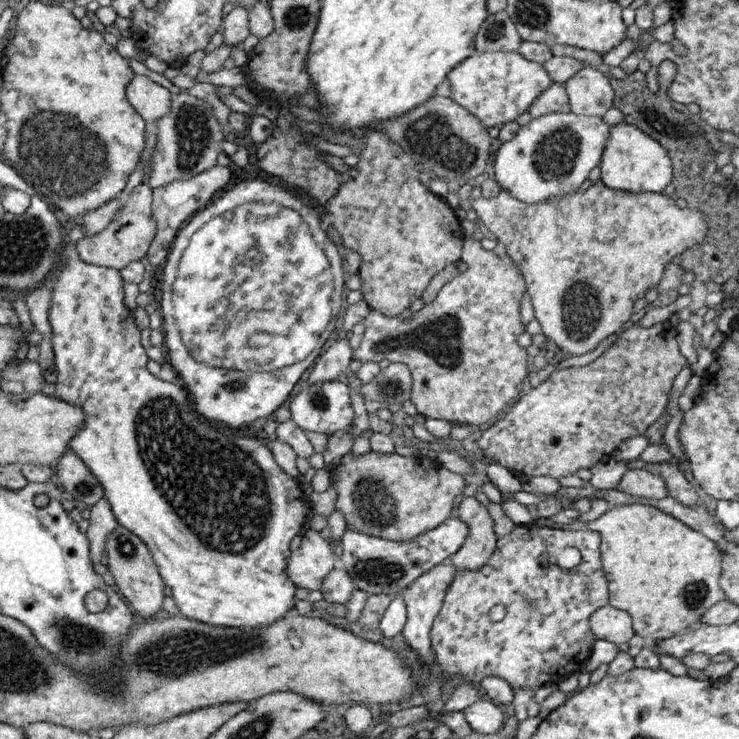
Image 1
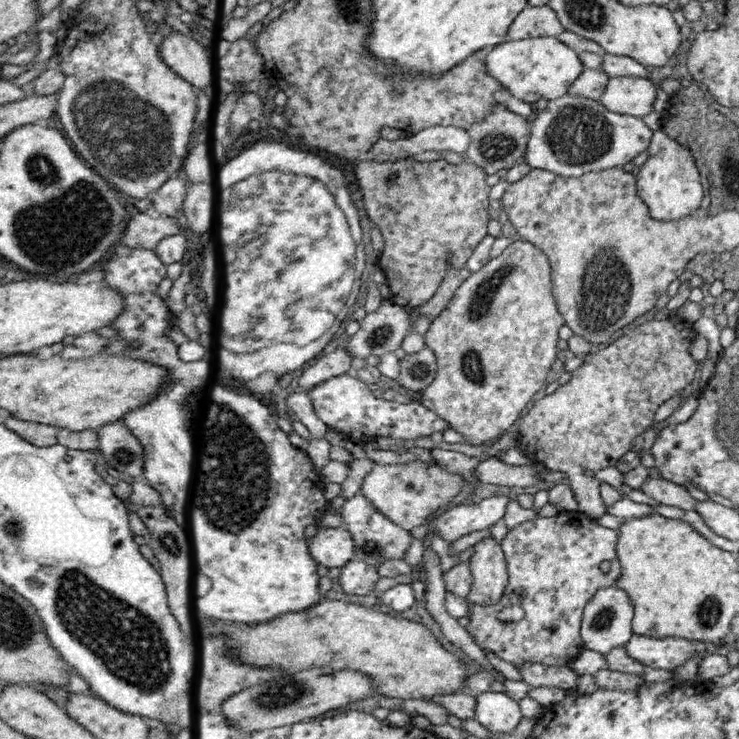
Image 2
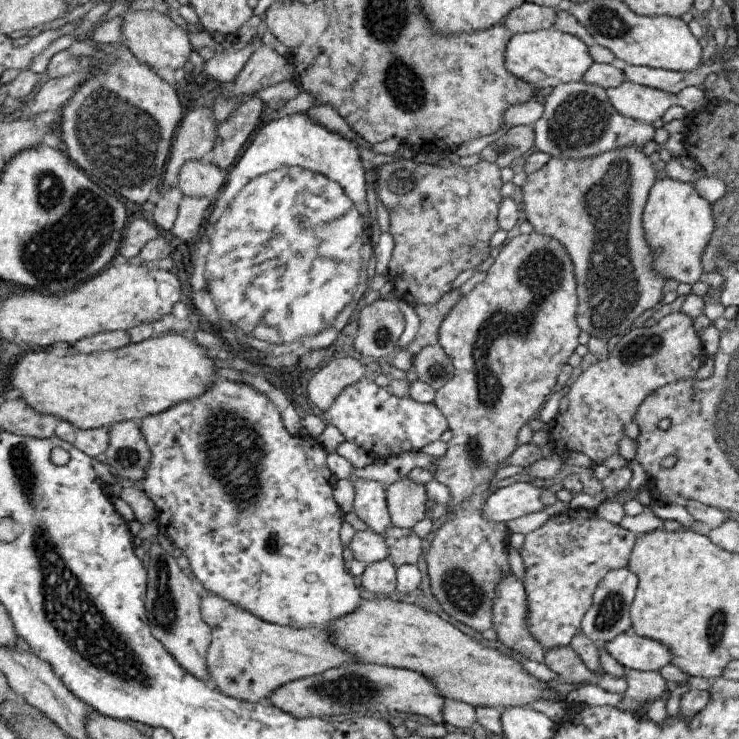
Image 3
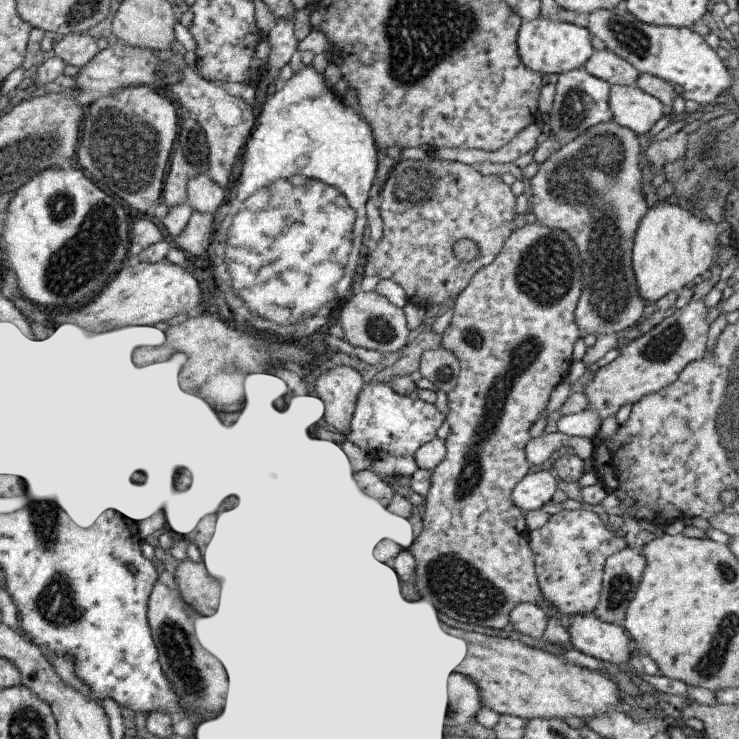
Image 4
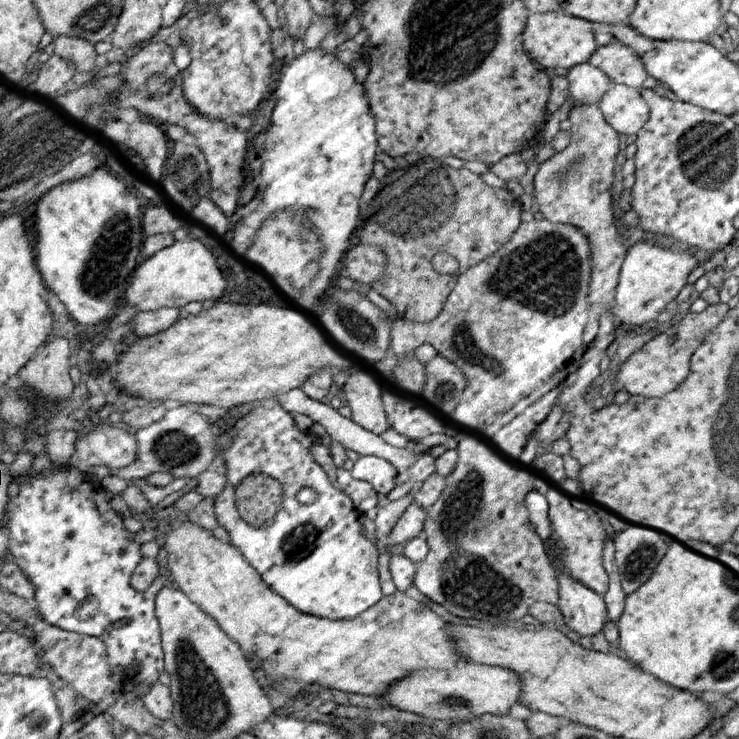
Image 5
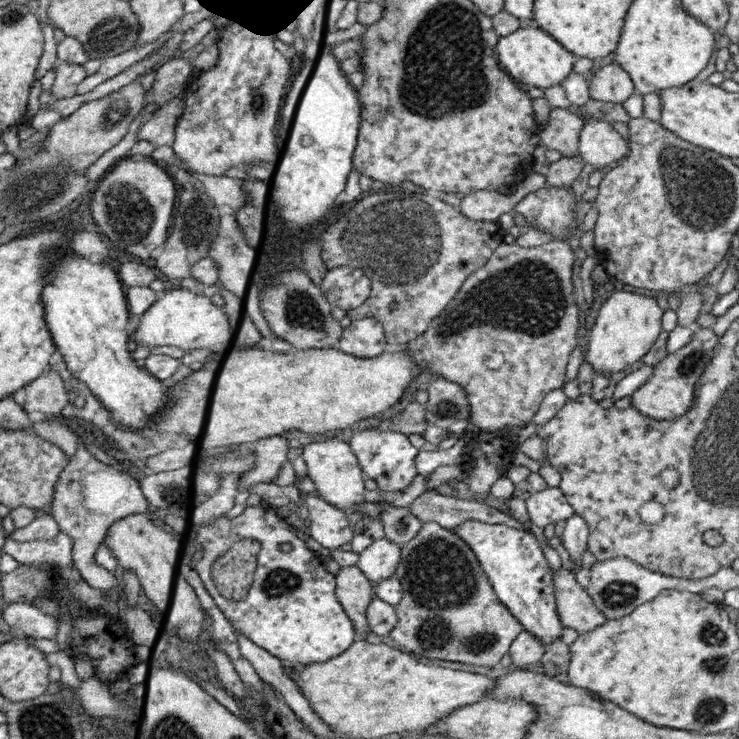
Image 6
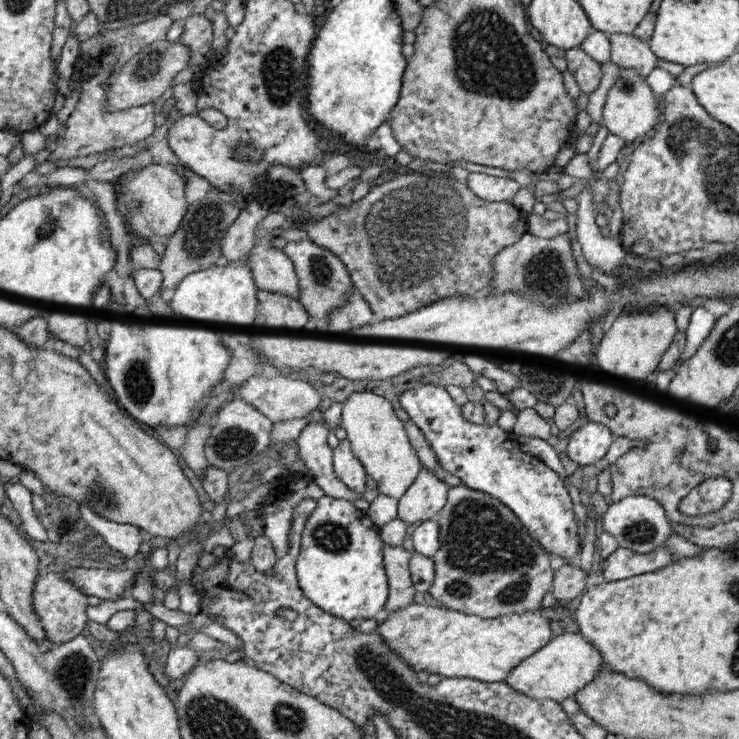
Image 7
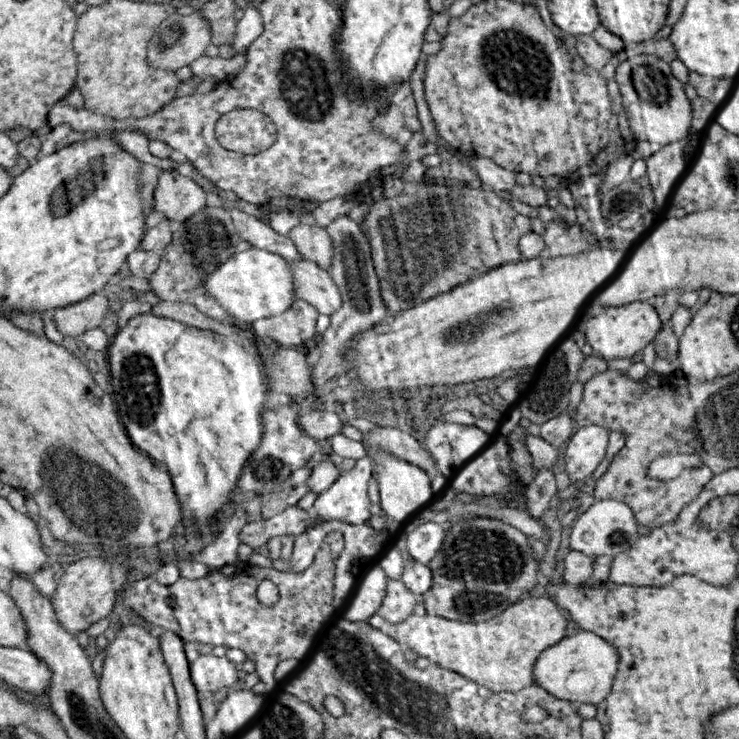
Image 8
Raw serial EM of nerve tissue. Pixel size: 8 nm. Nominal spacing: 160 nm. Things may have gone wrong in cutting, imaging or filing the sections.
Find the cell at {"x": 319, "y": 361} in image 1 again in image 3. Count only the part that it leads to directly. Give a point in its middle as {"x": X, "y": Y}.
{"x": 322, "y": 389}

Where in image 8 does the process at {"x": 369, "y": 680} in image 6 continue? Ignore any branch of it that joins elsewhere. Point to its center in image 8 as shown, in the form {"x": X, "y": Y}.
{"x": 499, "y": 655}

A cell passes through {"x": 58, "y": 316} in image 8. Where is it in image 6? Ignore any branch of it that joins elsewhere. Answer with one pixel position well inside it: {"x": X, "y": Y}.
{"x": 46, "y": 396}

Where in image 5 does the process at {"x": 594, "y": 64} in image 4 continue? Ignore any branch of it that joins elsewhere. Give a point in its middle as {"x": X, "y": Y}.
{"x": 623, "y": 67}

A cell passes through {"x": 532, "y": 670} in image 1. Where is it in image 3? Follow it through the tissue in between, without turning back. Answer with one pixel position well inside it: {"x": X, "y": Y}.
{"x": 563, "y": 561}

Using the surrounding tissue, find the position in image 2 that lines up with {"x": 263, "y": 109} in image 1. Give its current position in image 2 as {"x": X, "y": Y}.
{"x": 285, "y": 91}

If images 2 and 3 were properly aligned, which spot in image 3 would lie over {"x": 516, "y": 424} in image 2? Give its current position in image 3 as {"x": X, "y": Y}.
{"x": 521, "y": 424}

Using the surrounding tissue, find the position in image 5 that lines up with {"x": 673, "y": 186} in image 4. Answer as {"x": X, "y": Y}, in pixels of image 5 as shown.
{"x": 669, "y": 191}

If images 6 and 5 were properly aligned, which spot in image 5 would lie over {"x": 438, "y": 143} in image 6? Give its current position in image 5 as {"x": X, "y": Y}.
{"x": 463, "y": 114}

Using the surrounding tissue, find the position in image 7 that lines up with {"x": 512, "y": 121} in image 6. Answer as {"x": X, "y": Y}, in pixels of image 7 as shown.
{"x": 536, "y": 96}

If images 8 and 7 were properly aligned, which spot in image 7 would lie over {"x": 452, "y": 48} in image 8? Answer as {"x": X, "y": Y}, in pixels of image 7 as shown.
{"x": 442, "y": 51}

